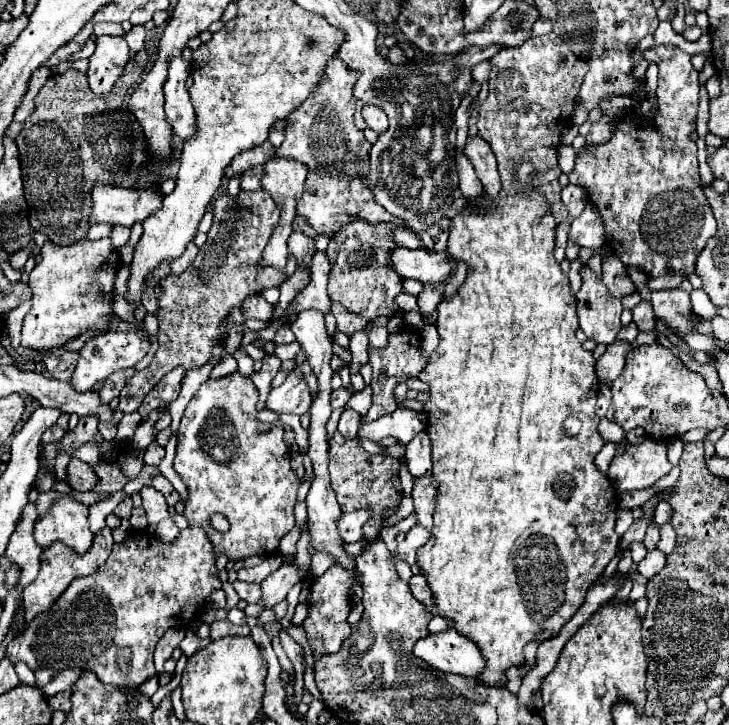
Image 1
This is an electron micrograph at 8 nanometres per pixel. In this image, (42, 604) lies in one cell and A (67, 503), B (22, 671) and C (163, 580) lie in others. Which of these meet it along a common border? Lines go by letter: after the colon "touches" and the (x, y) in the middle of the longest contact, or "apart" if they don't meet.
A: touches (71, 548)
B: apart
C: touches (70, 582)

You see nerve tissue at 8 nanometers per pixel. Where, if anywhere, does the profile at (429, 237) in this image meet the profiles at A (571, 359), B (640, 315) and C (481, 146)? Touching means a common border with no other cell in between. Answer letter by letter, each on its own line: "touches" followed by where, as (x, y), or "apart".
A: touches (448, 234)
B: apart
C: apart

